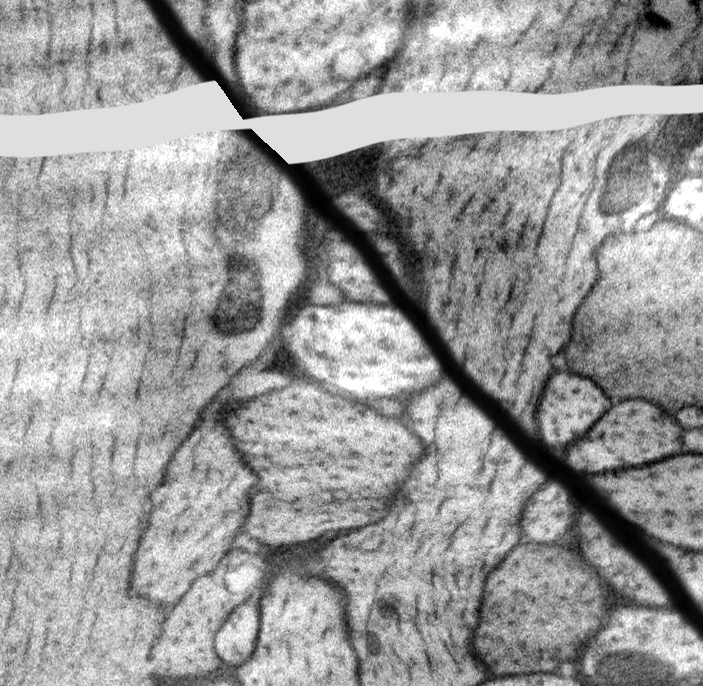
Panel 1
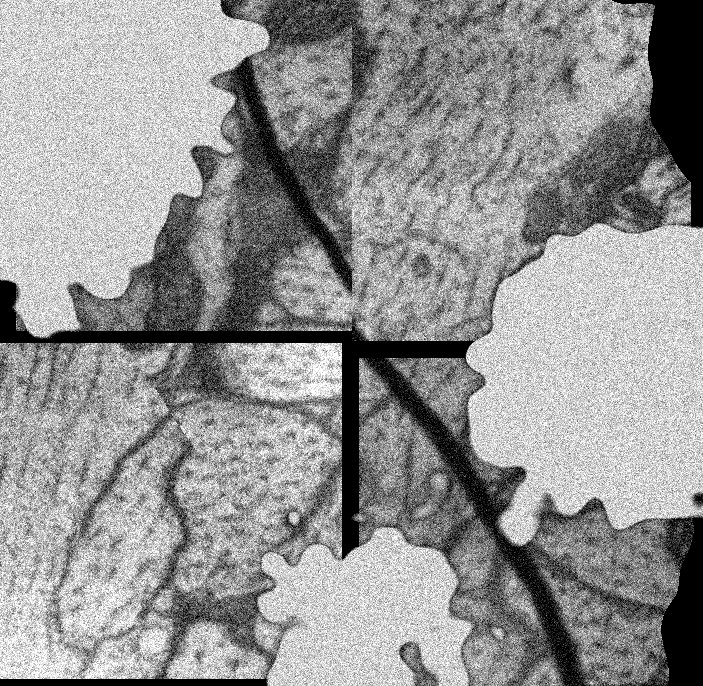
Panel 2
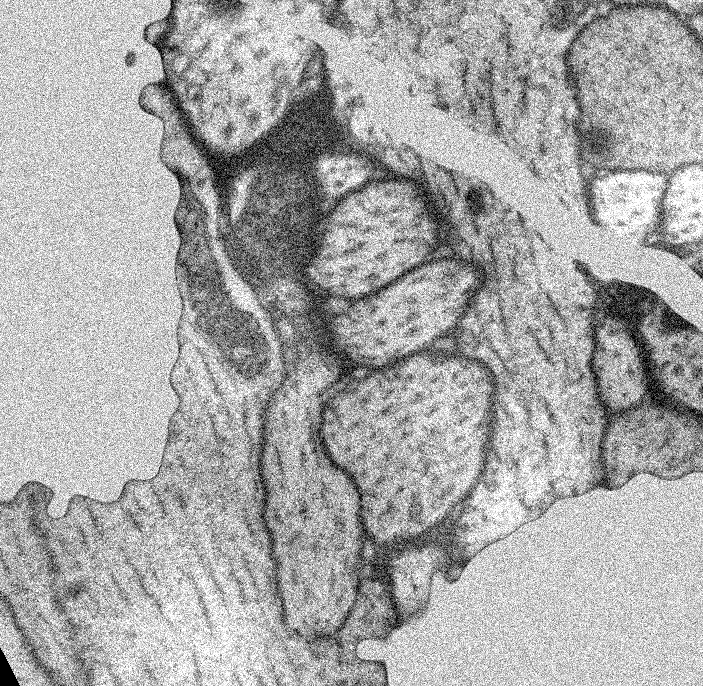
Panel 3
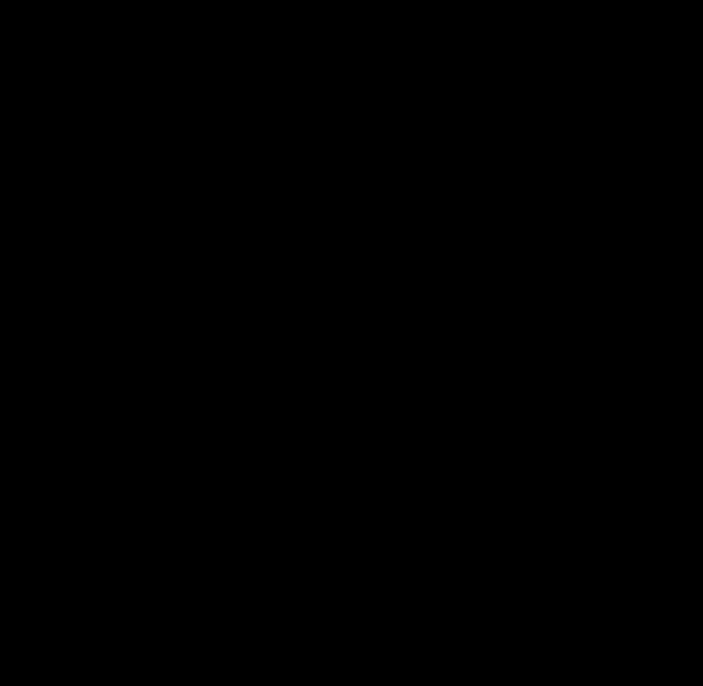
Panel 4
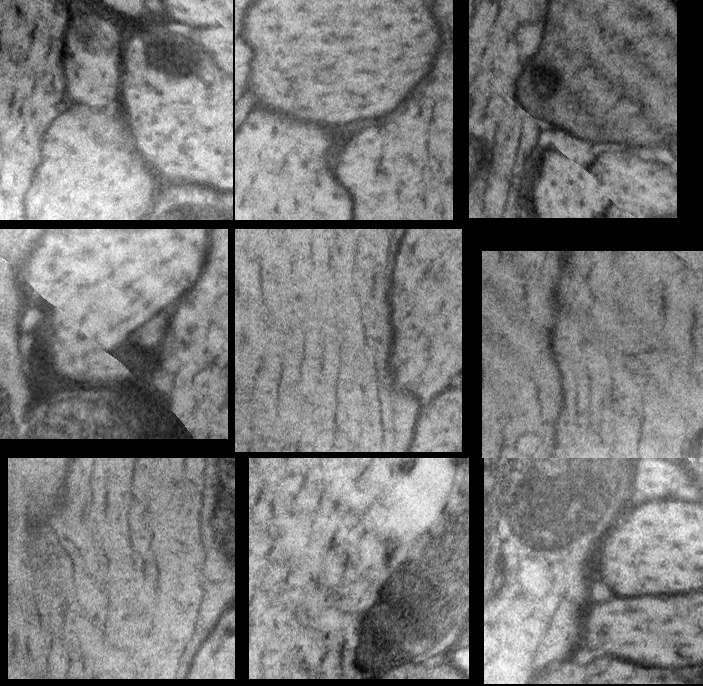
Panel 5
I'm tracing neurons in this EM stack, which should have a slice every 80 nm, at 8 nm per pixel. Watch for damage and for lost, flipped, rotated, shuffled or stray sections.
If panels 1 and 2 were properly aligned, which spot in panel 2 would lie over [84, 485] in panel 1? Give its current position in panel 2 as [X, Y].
[12, 526]

